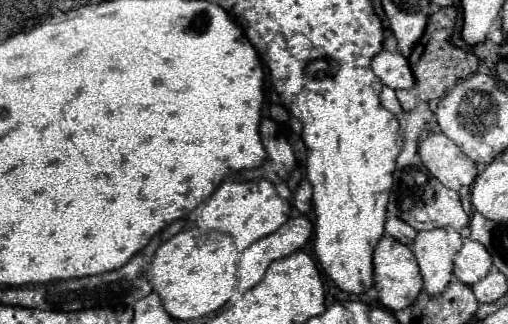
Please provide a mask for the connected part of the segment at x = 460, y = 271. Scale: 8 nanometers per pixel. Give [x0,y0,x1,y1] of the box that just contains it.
[454,239,492,285]

